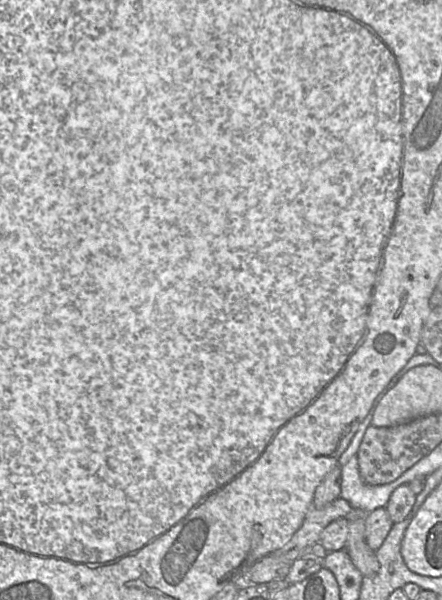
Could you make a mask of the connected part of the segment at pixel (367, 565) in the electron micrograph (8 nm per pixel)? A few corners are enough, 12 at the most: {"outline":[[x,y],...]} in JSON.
{"outline":[[351,510],[345,550],[363,576],[380,564],[366,542],[368,513]]}

